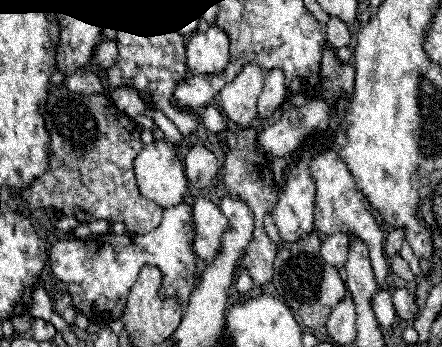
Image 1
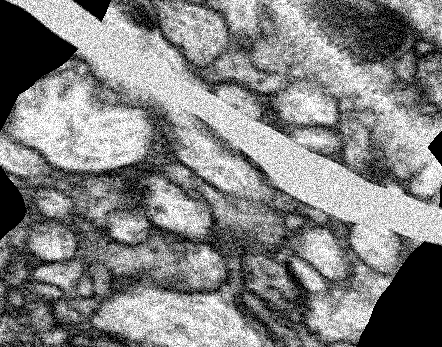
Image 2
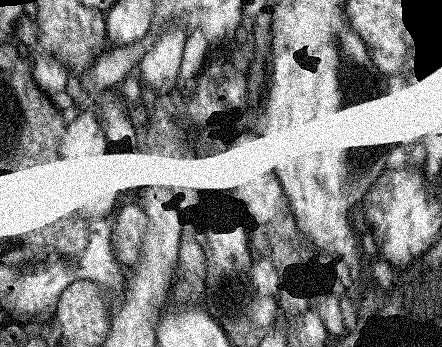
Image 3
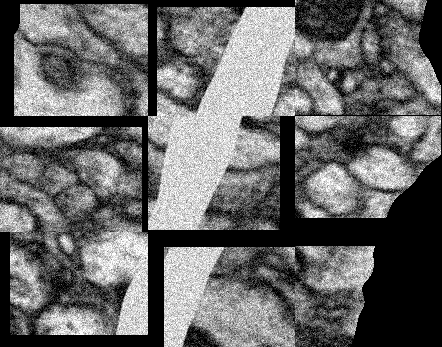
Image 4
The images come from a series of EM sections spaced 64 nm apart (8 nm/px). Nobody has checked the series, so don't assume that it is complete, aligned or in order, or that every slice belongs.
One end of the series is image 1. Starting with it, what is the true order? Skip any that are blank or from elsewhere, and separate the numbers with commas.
1, 3, 2, 4

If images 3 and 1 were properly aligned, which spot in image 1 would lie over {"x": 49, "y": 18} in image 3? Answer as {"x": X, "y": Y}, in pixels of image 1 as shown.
{"x": 129, "y": 45}

